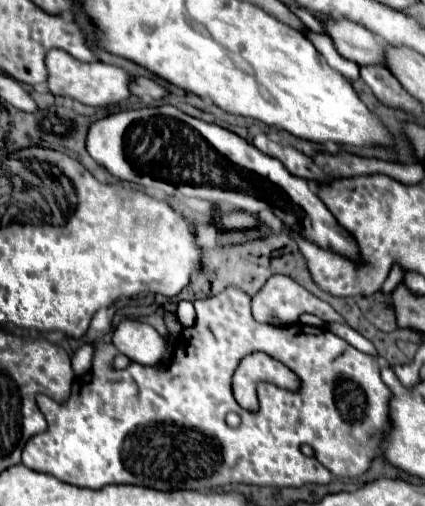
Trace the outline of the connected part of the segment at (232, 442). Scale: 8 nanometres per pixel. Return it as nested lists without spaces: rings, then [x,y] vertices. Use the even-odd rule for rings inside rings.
[[[226,288],[214,298],[196,300],[196,324],[180,332],[174,356],[164,370],[136,362],[130,362],[124,370],[112,370],[110,362],[116,356],[116,348],[112,344],[98,344],[92,372],[74,380],[68,402],[58,404],[52,398],[38,394],[36,402],[48,428],[26,442],[22,464],[30,470],[48,472],[62,482],[82,488],[102,488],[106,484],[138,484],[156,490],[208,490],[224,484],[298,488],[304,484],[328,484],[332,474],[340,478],[356,478],[364,474],[390,428],[388,406],[392,392],[380,380],[376,358],[356,352],[356,348],[334,336],[330,330],[314,330],[314,334],[306,334],[304,326],[274,328],[270,324],[260,324],[252,318],[250,302],[252,298],[238,288]],[[252,352],[264,352],[282,360],[282,364],[300,378],[300,388],[296,392],[262,382],[258,386],[260,410],[256,414],[240,408],[230,390],[234,370],[240,360]],[[228,412],[236,412],[242,418],[238,428],[226,424]],[[303,444],[314,448],[314,458],[300,452]]]

